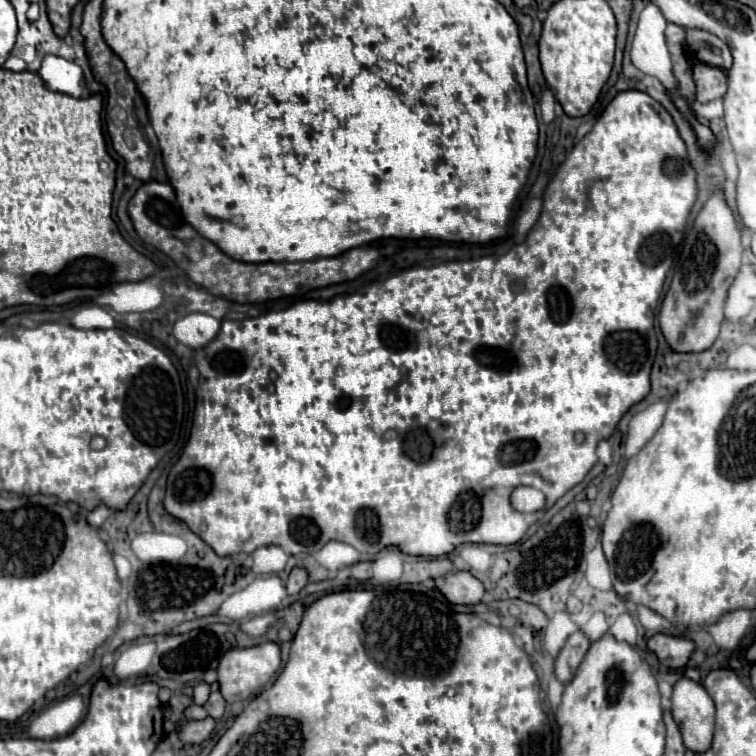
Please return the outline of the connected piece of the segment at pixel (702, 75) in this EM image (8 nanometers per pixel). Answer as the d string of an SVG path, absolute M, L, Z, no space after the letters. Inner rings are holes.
M698 61L698 63L694 63L694 83L696 83L696 101L708 103L712 99L724 97L726 71Z

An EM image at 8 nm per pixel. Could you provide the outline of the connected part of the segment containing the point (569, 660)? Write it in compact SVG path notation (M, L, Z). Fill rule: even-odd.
M576 631L568 637L564 649L560 651L558 659L556 659L556 679L560 683L568 683L572 681L572 677L576 675L578 665L582 663L586 651L588 651L590 643L588 637L582 631Z

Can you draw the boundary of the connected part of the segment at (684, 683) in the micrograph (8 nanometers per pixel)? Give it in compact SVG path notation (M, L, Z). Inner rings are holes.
M682 677L674 685L672 715L680 727L686 749L708 751L714 735L714 701L700 683Z

